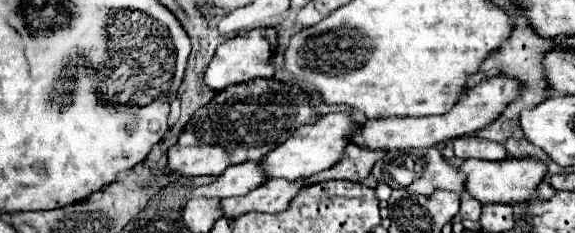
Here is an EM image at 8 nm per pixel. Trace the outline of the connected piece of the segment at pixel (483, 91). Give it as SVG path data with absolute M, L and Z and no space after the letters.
M497 75L483 79L479 85L465 91L461 101L445 113L445 115L431 115L431 117L393 117L393 119L375 119L367 121L363 129L353 135L353 143L369 149L409 149L409 147L433 147L437 143L471 135L479 129L485 129L493 123L509 103L513 103L521 93L521 83L507 75Z

